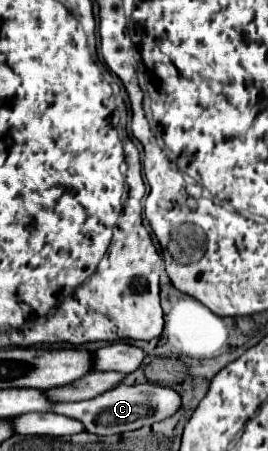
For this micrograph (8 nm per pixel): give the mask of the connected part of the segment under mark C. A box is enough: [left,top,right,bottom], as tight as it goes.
[53,382,181,434]

